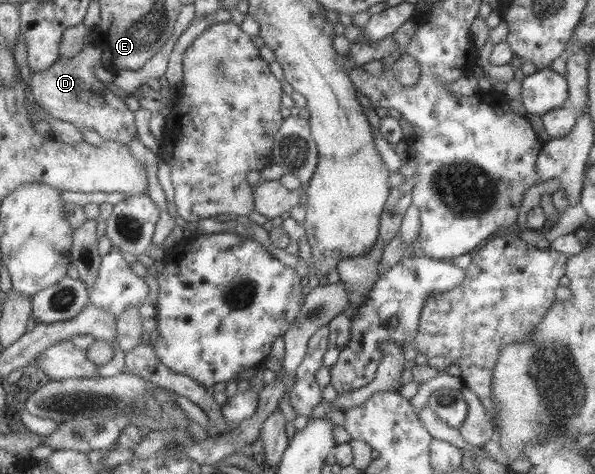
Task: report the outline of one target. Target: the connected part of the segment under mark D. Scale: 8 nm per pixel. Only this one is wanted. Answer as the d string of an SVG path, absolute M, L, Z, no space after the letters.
M87 42L86 46L72 58L61 57L57 63L54 63L45 71L32 71L30 81L35 99L46 112L57 119L67 121L74 124L77 129L83 133L86 129L94 129L95 133L107 141L117 141L128 146L132 137L136 135L135 127L133 127L133 113L125 107L125 103L121 98L113 97L113 93L105 87L106 83L101 83L95 76L96 65L104 65L102 50L97 46Z

